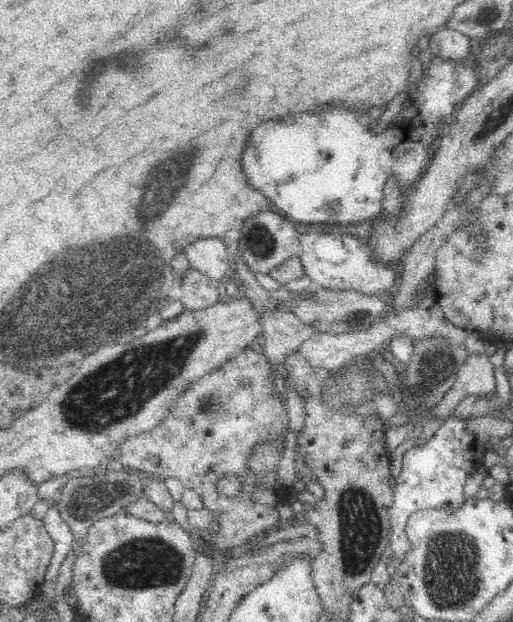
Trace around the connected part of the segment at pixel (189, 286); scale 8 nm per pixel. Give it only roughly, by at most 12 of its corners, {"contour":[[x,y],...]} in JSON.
{"contour":[[187,269],[180,300],[185,310],[219,303],[217,283]]}

